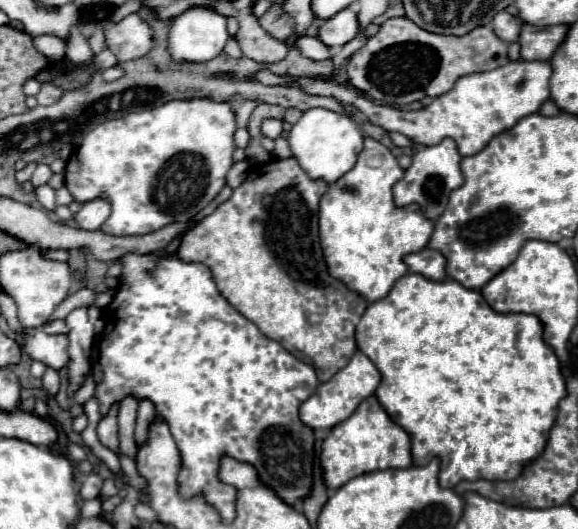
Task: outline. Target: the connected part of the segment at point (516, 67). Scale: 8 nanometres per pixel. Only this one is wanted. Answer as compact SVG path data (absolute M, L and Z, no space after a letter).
M509 62L505 66L499 66L491 72L479 72L479 74L467 74L461 76L453 90L447 94L441 94L433 98L433 102L421 110L397 110L393 106L381 106L373 100L365 98L363 92L353 88L351 84L335 84L325 82L319 78L309 76L281 76L271 70L259 70L249 80L261 82L265 86L291 86L299 84L299 88L307 94L319 94L319 96L331 96L339 98L345 104L353 104L359 108L373 124L389 130L389 132L401 132L405 134L413 148L417 146L433 146L441 142L443 138L453 138L457 142L457 150L461 156L473 156L477 154L493 136L513 128L521 118L531 116L539 112L541 104L549 100L549 78L551 78L551 64L549 62Z

